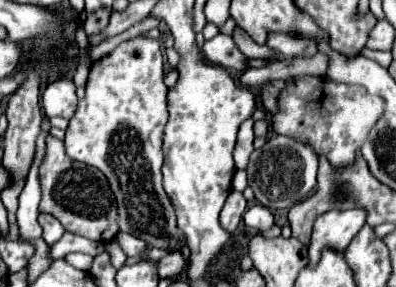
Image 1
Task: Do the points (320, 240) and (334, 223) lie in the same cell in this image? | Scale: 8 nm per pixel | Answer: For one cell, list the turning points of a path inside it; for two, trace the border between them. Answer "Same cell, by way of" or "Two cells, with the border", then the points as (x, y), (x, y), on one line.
Same cell, by way of (322, 232)

